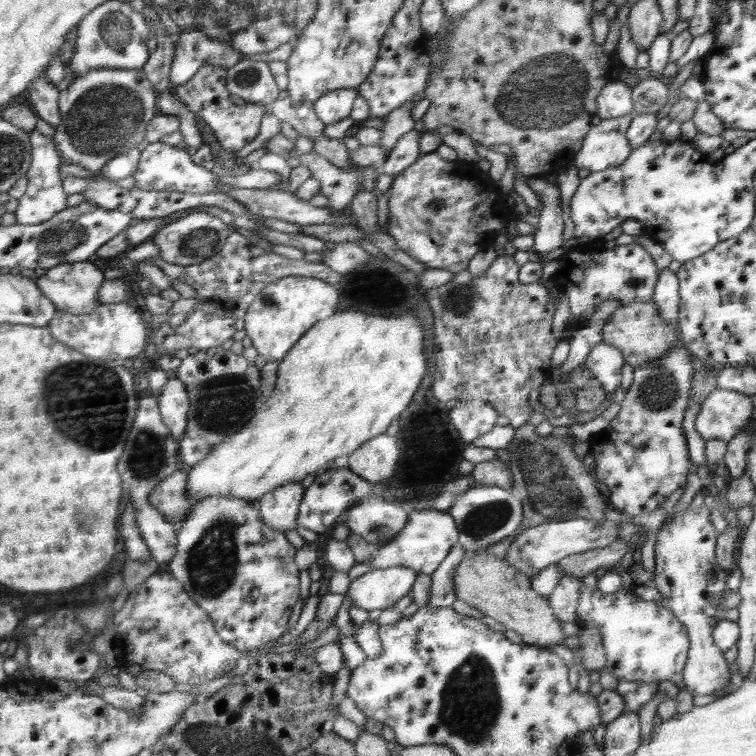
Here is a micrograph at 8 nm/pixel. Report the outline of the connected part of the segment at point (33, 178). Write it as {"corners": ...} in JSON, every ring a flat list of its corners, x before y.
{"corners":[[36,129,33,131,32,144,35,158,27,174,30,178,29,187,27,193,19,200,19,207,15,211,17,222,26,225,40,224,54,219,56,215,68,208,69,196,64,190,64,180,60,176,62,157,57,142]]}

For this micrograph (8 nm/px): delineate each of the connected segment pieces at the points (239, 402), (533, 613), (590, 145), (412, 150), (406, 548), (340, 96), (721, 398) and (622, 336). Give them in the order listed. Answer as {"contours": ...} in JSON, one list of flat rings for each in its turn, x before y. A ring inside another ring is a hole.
{"contours":[[[222,347,200,350,182,360,181,367,175,371,191,393,191,423,181,442,181,454,185,466,191,468,210,455,214,446,250,422,250,418,263,408,265,396,261,391,261,371,253,362,241,354]],[[486,552,473,553,470,557,463,557,456,569,456,573,454,573,454,587,456,599,466,602,466,604,484,612,485,615,491,616,501,622,504,628,518,632,522,636,524,643,536,645,537,647,546,647,554,644,565,645,564,640,568,636,564,634,562,621,555,616,550,601,540,597,531,588,531,577,525,573,521,573,519,568,512,566,510,562]],[[633,110,630,115,604,119,592,127,576,155,576,168,600,172,626,162,633,150,627,138,627,130,635,115]],[[414,130,407,132,402,139,396,143,396,146,388,153,388,158,384,165,381,166,380,171,384,174,391,174,395,177,404,169,414,164,418,157,420,157,420,135,422,131]],[[413,509,410,511,407,526,384,547,372,550,370,568,372,570,401,567,406,565,419,574,430,575,446,558,454,543,459,542,459,528,451,513,436,509]],[[354,88,327,92,312,103,314,113,325,125,340,122,343,118,350,117,357,95]],[[716,389,708,394,696,416,696,432,704,441,730,442,753,419,751,396,729,389]],[[630,302,621,306,611,319,604,324,602,329,603,343,614,345,616,349,623,352,627,363,633,368,642,368,646,363,652,363,656,359,663,359,671,348,682,344,678,340,678,329,672,329,662,317,659,316,659,309,652,303,648,302]]]}

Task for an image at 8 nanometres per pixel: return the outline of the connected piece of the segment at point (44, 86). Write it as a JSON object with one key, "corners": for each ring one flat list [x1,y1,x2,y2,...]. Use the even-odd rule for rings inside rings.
{"corners":[[44,71,44,74,40,75,40,78,32,83,28,91,36,114,52,124,54,128,60,127,60,123,64,122,60,107,63,91,60,91,58,85,50,82,48,72]]}

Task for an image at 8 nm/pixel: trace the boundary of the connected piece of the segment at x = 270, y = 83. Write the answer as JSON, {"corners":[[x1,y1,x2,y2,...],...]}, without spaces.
{"corners":[[244,58,227,71,227,87,248,104,270,105,278,98,277,82,266,61]]}

